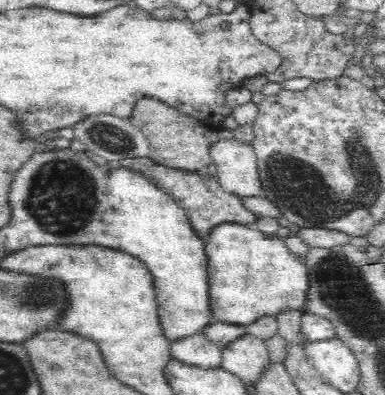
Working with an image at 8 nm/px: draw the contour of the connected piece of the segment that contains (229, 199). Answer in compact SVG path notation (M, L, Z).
M134 157L118 161L121 167L139 171L143 177L151 179L154 185L166 195L169 195L181 209L187 212L193 229L203 237L211 235L212 231L224 223L235 223L242 226L253 227L258 217L245 209L242 199L236 195L225 193L218 182L218 176L211 176L202 171L185 171L170 167L158 166L149 157Z

